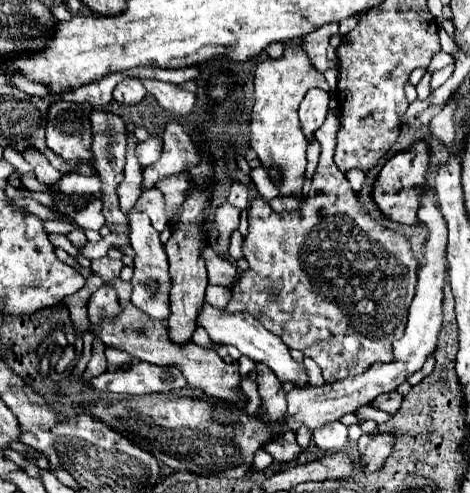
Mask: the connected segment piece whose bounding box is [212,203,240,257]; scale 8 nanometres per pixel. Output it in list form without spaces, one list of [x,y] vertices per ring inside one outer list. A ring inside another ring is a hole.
[[[230,203],[220,205],[216,211],[212,211],[212,219],[216,219],[216,229],[218,229],[218,253],[224,257],[228,255],[228,241],[234,229],[238,229],[240,223],[240,209],[232,207]]]

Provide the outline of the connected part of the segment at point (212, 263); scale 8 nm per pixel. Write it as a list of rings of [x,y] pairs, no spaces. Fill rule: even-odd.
[[[206,245],[202,249],[202,257],[204,257],[206,269],[208,269],[208,283],[210,285],[232,285],[234,283],[238,269],[230,261],[218,257],[210,245]]]

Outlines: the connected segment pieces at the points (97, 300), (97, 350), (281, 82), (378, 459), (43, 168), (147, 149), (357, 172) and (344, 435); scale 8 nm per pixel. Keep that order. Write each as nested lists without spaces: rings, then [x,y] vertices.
[[[100,289],[88,301],[88,315],[92,327],[98,327],[104,319],[116,319],[122,313],[122,305],[114,289]]]
[[[94,339],[94,345],[92,345],[92,359],[86,367],[86,371],[82,373],[82,381],[86,379],[92,379],[92,377],[98,377],[106,371],[108,363],[106,363],[106,357],[104,357],[104,345],[100,339]]]
[[[298,45],[286,47],[282,59],[268,59],[258,65],[254,75],[256,87],[256,101],[252,107],[250,119],[250,147],[256,151],[262,167],[272,173],[274,169],[280,173],[276,181],[276,189],[280,195],[294,195],[302,191],[304,185],[304,169],[306,169],[306,145],[308,139],[302,133],[298,107],[304,99],[306,91],[312,87],[320,87],[330,91],[330,86],[322,73],[314,69],[308,55]]]
[[[378,433],[378,435],[362,435],[358,439],[358,449],[362,455],[362,463],[366,467],[366,473],[376,471],[386,457],[392,453],[394,439],[388,433]]]
[[[26,147],[26,151],[22,151],[22,157],[32,165],[34,175],[38,177],[38,181],[42,181],[42,183],[56,183],[62,177],[62,173],[58,169],[54,169],[48,163],[48,159],[40,151],[36,151],[34,147]]]
[[[152,131],[150,137],[146,141],[142,141],[142,143],[138,143],[138,147],[136,147],[138,161],[142,165],[154,163],[160,157],[160,147],[162,147],[162,139],[160,139],[160,135],[156,131]]]
[[[348,169],[344,175],[346,175],[348,183],[352,185],[352,189],[354,191],[360,191],[360,187],[364,183],[364,171],[362,169]]]
[[[342,421],[326,423],[326,425],[318,427],[318,429],[314,429],[312,439],[320,449],[340,451],[340,449],[344,449],[344,445],[348,441],[348,427]]]

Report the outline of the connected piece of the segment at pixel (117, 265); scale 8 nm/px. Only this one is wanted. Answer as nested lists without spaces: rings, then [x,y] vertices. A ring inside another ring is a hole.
[[[102,257],[102,259],[92,261],[92,271],[98,273],[104,281],[110,281],[110,279],[118,277],[120,269],[122,269],[122,261],[114,261],[110,257]]]

